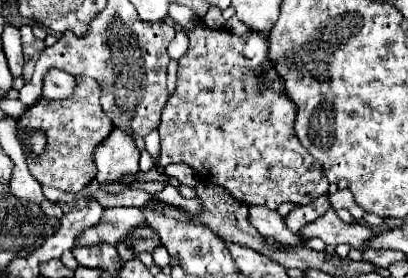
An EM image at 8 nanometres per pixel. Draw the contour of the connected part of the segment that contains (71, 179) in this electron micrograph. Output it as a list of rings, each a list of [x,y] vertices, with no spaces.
[[[77,78],[77,88],[71,98],[55,102],[41,98],[35,106],[31,106],[19,120],[19,126],[39,128],[47,134],[47,148],[43,156],[31,160],[27,156],[27,166],[31,176],[41,186],[51,186],[63,192],[79,192],[95,178],[93,152],[95,148],[113,132],[111,120],[103,114],[99,106],[99,84],[91,78]]]

